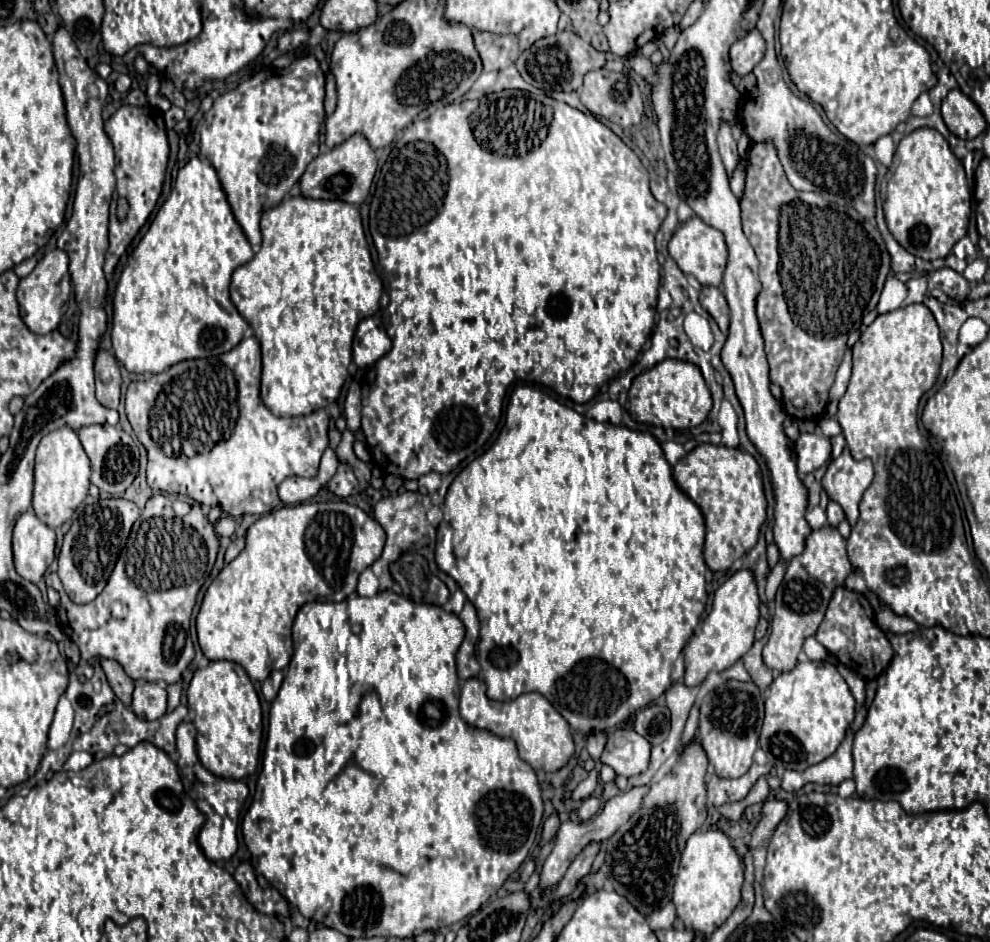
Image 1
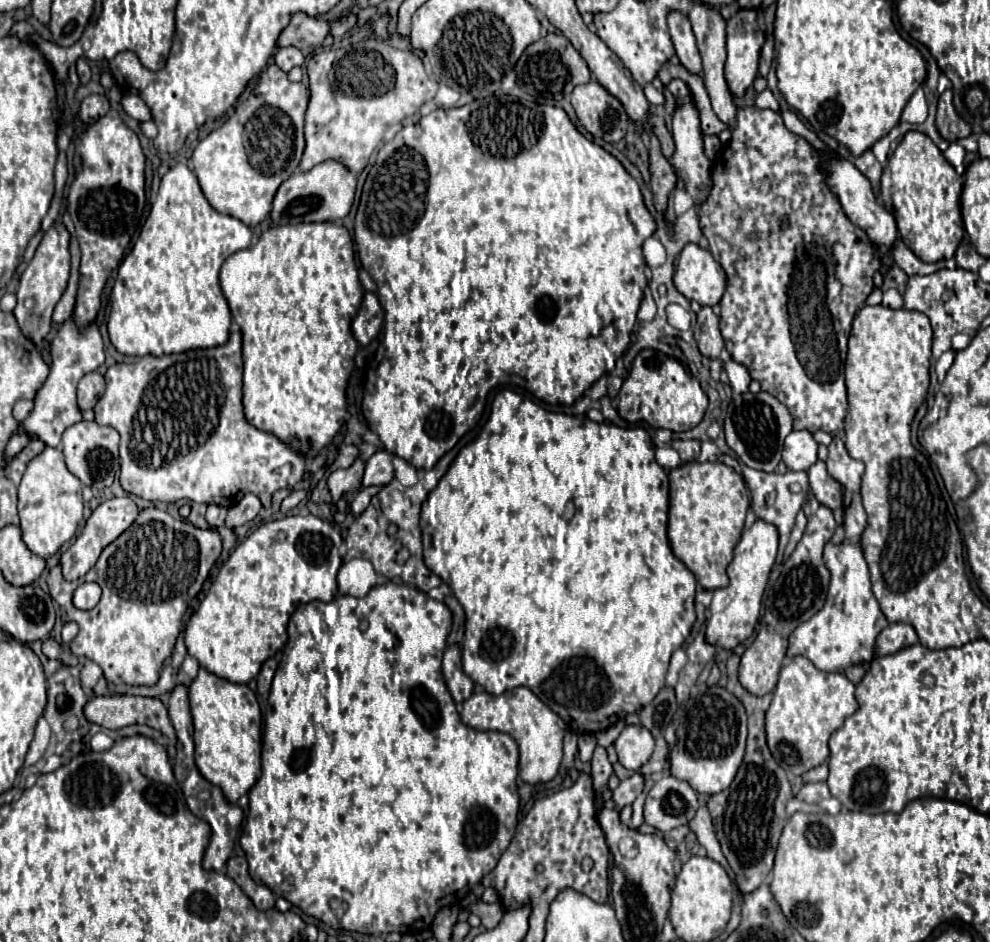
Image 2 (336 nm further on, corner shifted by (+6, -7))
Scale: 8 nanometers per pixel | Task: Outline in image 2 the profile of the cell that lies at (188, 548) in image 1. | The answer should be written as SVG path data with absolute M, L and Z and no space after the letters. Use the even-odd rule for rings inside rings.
M147 507L139 513L135 523L119 539L115 539L109 547L103 549L97 565L85 577L77 579L77 583L63 581L61 569L53 567L47 577L49 595L53 597L53 601L57 601L61 609L61 619L65 623L75 621L79 625L79 633L69 645L71 653L95 661L103 669L105 679L113 685L127 683L127 685L153 687L159 681L159 671L163 667L163 661L171 657L175 649L175 641L183 625L181 619L187 611L187 601L197 597L219 553L221 553L221 537L217 531L197 529L191 523L173 519L169 513L157 507ZM85 581L95 581L103 589L103 597L99 605L91 611L79 611L71 603L73 591L77 589L77 585Z

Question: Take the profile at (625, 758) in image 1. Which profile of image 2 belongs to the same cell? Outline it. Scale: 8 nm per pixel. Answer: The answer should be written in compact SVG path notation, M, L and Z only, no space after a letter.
M627 725L615 741L619 763L629 771L639 771L655 749L655 739L647 729L639 725Z

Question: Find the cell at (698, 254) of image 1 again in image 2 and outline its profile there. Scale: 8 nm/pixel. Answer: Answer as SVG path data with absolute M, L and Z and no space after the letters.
M687 243L679 253L673 283L679 293L699 305L717 305L725 291L725 271L709 249Z

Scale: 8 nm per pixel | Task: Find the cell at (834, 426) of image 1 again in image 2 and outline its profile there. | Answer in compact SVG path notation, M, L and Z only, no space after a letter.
M817 461L809 471L809 483L811 483L811 491L817 497L817 501L829 509L839 509L841 507L841 499L843 499L843 489L841 485L827 473L827 467L823 461Z

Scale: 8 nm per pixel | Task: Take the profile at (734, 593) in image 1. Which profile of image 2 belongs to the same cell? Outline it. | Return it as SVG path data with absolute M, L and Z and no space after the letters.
M755 521L751 529L745 529L741 535L739 545L735 547L735 557L727 567L727 575L731 583L727 587L713 591L711 601L711 617L707 621L705 641L709 645L733 651L737 645L741 645L747 637L751 637L757 621L759 621L759 609L761 609L761 597L771 573L771 567L775 563L777 555L777 529L765 521Z

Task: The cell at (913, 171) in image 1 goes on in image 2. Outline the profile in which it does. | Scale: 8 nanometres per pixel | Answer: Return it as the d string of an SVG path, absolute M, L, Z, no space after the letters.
M909 131L901 139L899 147L889 157L889 163L883 169L881 177L881 199L885 209L893 213L903 243L925 263L937 263L941 259L951 259L955 255L955 249L963 239L963 219L959 205L961 191L963 191L963 177L947 163L937 145L933 145L933 141L929 141L929 137L925 137L925 133L919 131Z

